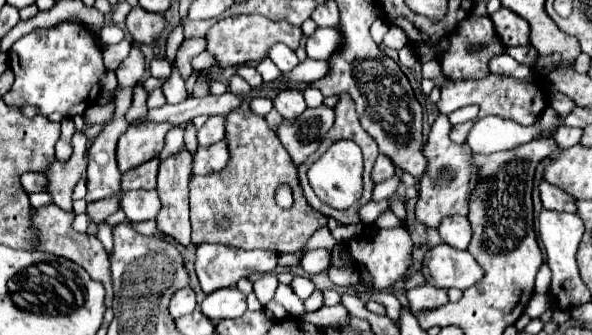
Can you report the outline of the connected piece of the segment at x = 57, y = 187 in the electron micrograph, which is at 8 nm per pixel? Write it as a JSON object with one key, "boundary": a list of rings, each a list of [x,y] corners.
{"boundary":[[[76,131],[72,136],[73,156],[67,162],[55,160],[49,170],[43,170],[47,184],[45,192],[51,196],[53,204],[57,204],[63,210],[73,209],[73,186],[86,171],[88,139],[83,133]]]}

